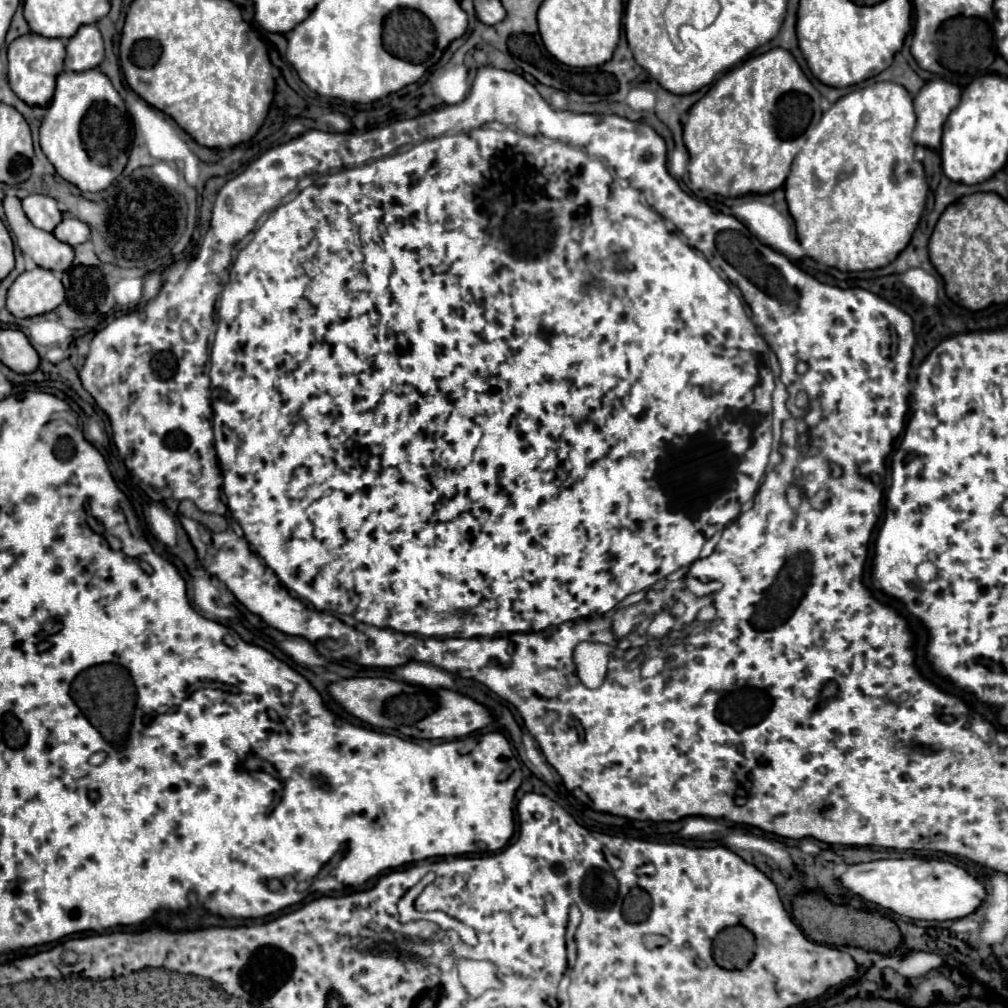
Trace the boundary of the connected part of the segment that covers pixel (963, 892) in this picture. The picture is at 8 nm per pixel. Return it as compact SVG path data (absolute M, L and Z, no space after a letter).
M911 857L911 859L879 859L871 863L857 863L857 865L849 865L847 871L837 877L837 881L843 889L859 895L861 899L877 903L883 909L891 909L893 913L909 919L935 919L935 921L961 919L971 915L985 899L985 887L977 879L973 879L965 869L939 859Z

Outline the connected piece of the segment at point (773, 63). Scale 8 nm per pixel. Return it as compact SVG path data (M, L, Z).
M771 49L763 55L749 57L737 67L721 75L707 95L691 107L687 123L683 125L683 141L689 151L690 188L693 194L743 197L749 193L773 193L783 187L789 167L797 151L807 141L813 127L819 123L823 111L819 107L821 95L805 77L793 55L785 49Z

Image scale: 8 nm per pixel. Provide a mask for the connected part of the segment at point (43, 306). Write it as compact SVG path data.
M35 267L19 275L7 293L7 309L13 317L35 317L55 311L65 301L65 289L57 273Z

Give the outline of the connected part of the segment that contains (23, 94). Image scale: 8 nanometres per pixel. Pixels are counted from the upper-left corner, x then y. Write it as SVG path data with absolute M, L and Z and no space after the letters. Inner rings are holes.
M27 33L17 37L9 45L9 85L27 105L47 107L55 93L55 79L63 71L65 45L61 39L47 39L35 33Z

